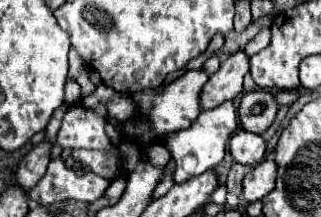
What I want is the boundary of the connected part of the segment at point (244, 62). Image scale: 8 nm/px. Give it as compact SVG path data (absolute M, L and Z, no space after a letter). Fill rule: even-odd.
M242 51L230 55L204 85L200 93L200 111L214 109L216 105L238 97L242 93L242 79L250 69L248 63L250 59Z

